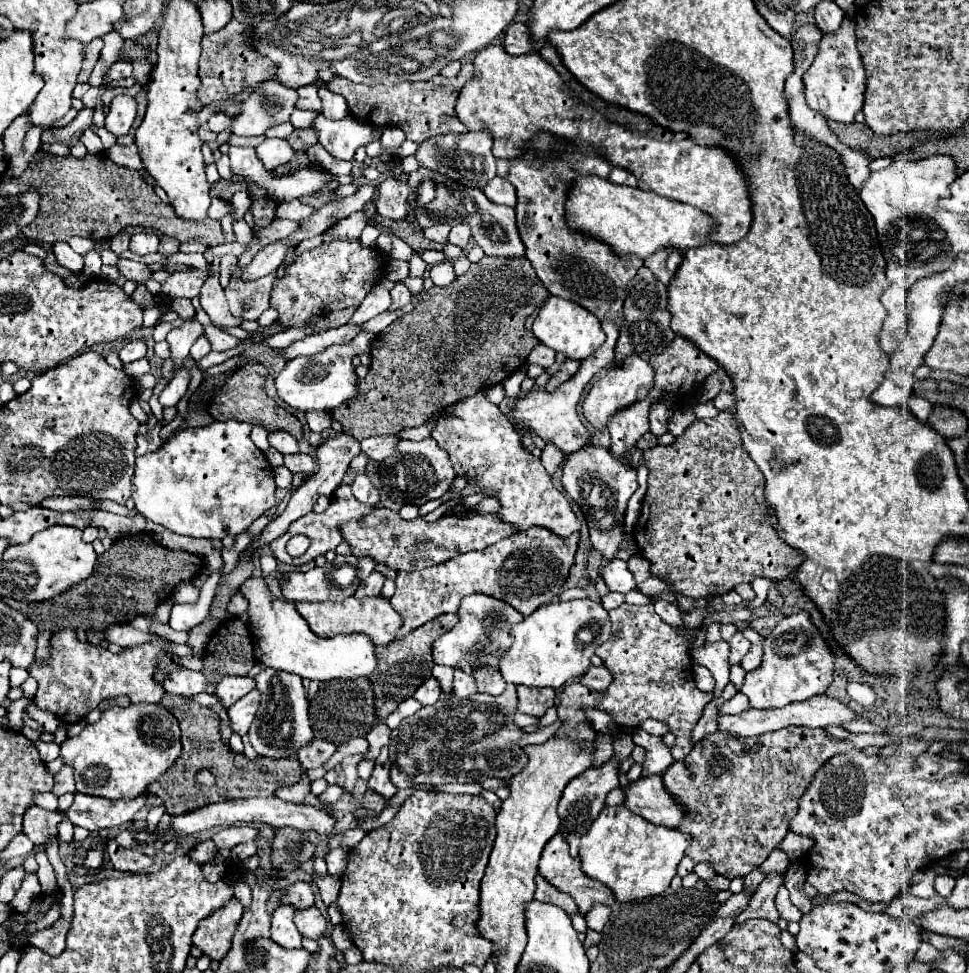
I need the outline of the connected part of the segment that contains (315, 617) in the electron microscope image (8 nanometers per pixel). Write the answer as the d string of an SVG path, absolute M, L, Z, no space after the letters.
M349 597L341 603L309 603L299 601L295 603L295 609L299 615L309 623L309 629L319 637L333 637L333 635L349 635L349 633L365 633L375 645L391 643L397 635L397 629L401 627L401 615L391 607L387 599L381 597L367 597L367 599L355 599Z

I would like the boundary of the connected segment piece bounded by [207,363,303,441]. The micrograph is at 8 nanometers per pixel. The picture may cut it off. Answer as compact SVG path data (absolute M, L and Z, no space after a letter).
M247 363L245 367L237 369L237 371L225 381L225 385L221 387L221 391L211 399L211 405L207 405L209 415L211 415L215 421L235 419L235 421L251 423L251 425L257 423L257 425L263 425L267 431L285 431L285 433L291 433L297 441L301 441L301 439L303 439L303 427L301 427L299 419L293 417L291 413L287 413L285 409L277 407L277 403L265 395L263 377L257 373L257 371L261 371L261 369L263 369L263 365L259 365L259 363Z

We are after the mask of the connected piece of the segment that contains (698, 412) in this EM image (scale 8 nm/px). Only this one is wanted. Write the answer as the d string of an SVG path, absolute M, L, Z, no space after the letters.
M712 401L699 403L694 409L694 413L698 419L713 418L720 412L721 411L714 406Z

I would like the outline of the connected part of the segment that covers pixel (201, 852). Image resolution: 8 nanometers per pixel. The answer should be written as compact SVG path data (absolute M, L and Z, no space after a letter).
M207 839L207 841L199 843L199 845L189 853L189 859L195 861L195 863L207 863L207 861L211 861L215 855L217 855L217 847L215 847L215 843L213 843L211 839Z

